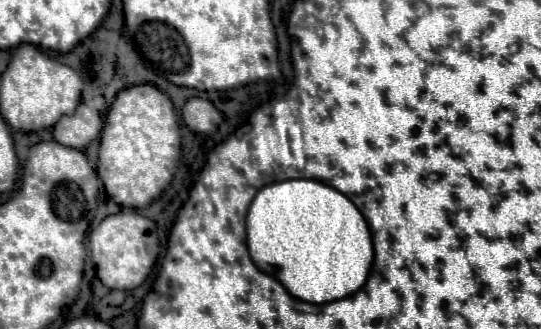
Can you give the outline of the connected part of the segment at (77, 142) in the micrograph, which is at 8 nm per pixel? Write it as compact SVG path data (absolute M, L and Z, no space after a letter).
M82 102L72 116L62 116L62 120L58 120L58 124L52 128L52 136L60 144L84 150L92 140L100 138L100 130L100 112Z

